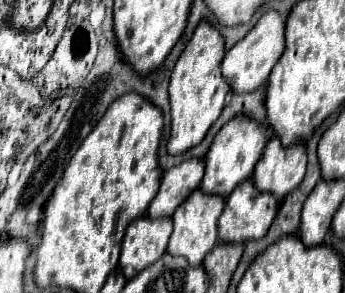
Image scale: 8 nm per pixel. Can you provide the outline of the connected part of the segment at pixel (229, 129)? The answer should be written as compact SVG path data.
M236 116L230 122L226 122L220 128L220 132L214 136L214 142L204 158L206 172L204 172L200 190L204 194L226 198L242 180L248 180L252 176L254 166L260 160L264 146L266 146L266 134L256 120L248 116Z

